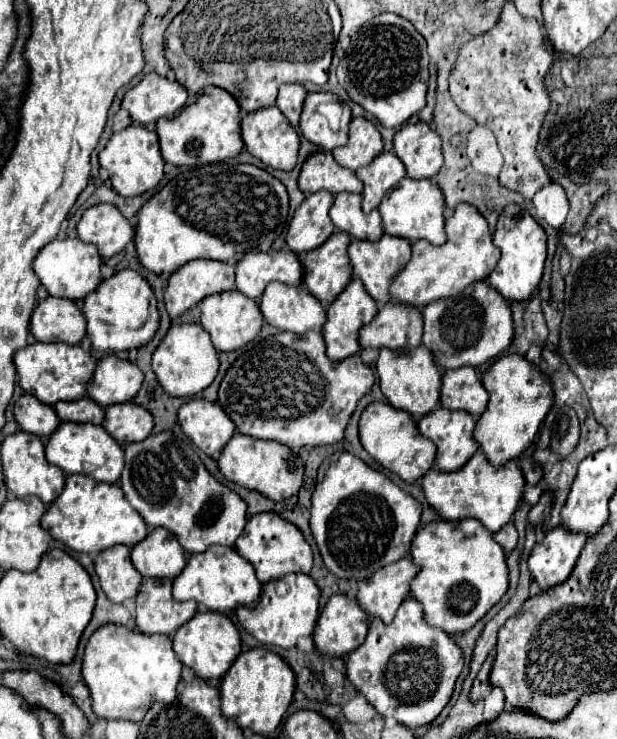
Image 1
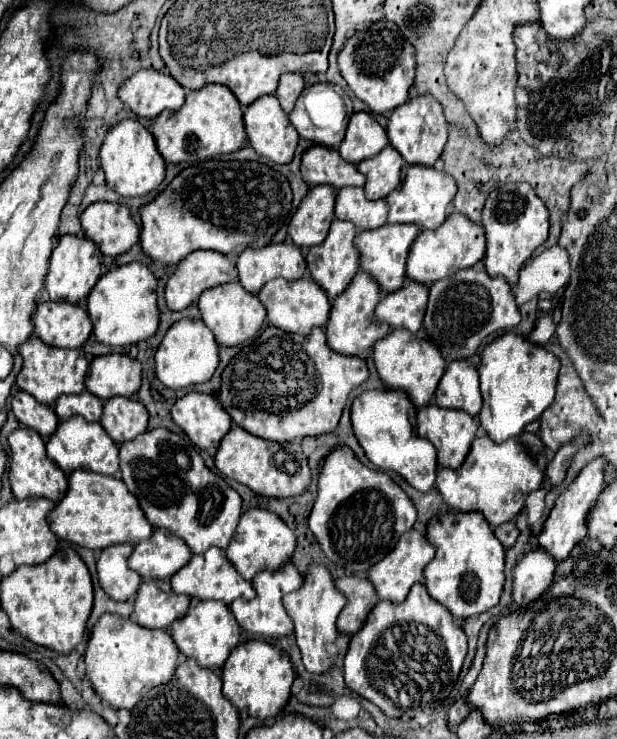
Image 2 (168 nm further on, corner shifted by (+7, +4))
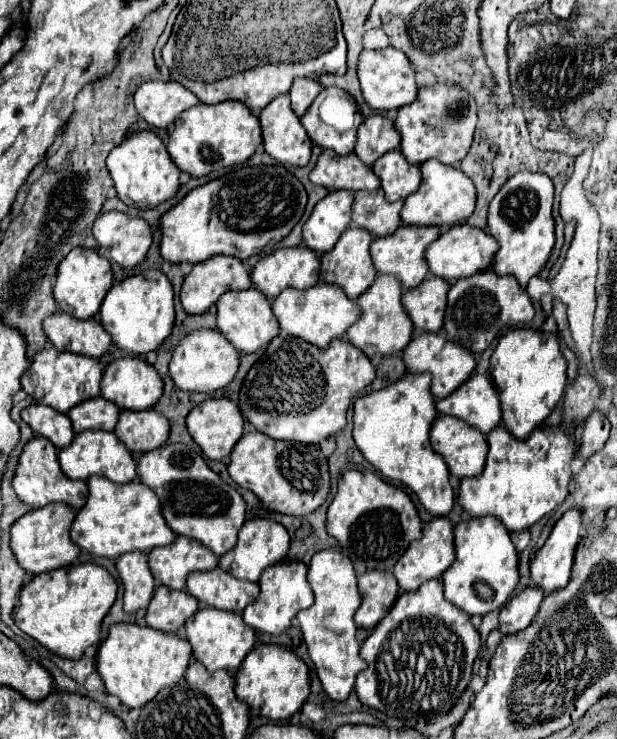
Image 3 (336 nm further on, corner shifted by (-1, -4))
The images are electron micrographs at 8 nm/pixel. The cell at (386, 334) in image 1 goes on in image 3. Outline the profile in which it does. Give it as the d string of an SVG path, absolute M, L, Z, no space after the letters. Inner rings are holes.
M428 276L420 286L404 292L402 302L416 330L438 332L442 328L448 288L444 278Z

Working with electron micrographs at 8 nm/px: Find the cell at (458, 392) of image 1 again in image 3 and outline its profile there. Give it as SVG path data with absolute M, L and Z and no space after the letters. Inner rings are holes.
M474 374L450 396L436 402L440 414L458 416L484 434L500 424L502 412L498 412L498 406L498 392L492 384L492 378L486 374Z

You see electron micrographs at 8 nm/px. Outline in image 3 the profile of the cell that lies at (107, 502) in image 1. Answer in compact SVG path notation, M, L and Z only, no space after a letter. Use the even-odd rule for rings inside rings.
M104 476L88 478L90 496L86 506L78 512L74 526L70 530L72 542L90 552L92 556L116 558L132 550L144 550L172 544L176 534L168 528L162 518L160 502L156 492L142 482L128 482L128 484L112 484L104 480Z

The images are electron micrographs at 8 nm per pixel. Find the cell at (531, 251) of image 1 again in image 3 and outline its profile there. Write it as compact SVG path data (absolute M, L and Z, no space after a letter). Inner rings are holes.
M518 172L514 174L500 192L492 198L488 210L488 232L498 240L500 250L494 260L494 272L500 276L516 276L522 286L536 276L552 248L554 248L554 184L546 174L540 172Z

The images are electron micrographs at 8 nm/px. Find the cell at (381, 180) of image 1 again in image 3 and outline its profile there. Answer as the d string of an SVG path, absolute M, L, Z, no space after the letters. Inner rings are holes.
M400 150L386 152L380 160L376 160L372 170L380 178L382 190L390 202L406 198L416 192L420 184L420 166L408 164Z

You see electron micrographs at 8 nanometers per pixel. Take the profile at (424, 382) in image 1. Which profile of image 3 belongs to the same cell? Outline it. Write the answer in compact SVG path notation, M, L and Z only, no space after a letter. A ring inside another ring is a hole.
M422 332L414 336L410 344L406 346L404 364L408 372L430 372L432 374L432 394L436 400L440 400L452 394L460 384L464 384L464 380L468 380L468 376L472 376L476 368L476 358L472 356L472 352L468 352L468 348L460 348L458 344L452 344L452 340L444 336L444 332L436 332L436 334Z

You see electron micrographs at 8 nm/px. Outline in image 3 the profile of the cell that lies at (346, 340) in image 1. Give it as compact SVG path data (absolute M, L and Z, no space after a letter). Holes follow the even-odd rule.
M380 274L372 288L368 288L358 300L358 306L362 308L362 318L348 328L346 338L360 348L366 356L392 356L400 354L408 342L412 340L412 320L406 316L406 310L402 306L402 284L392 274Z

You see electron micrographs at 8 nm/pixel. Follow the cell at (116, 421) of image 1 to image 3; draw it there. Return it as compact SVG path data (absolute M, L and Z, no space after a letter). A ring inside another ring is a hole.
M122 410L116 424L116 436L130 452L150 452L166 444L170 424L156 410Z

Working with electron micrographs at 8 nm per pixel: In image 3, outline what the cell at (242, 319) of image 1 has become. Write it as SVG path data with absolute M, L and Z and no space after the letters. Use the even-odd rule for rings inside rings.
M256 288L230 290L218 298L216 308L218 308L218 330L236 346L238 352L256 352L262 346L270 344L272 338L276 338L280 332L278 320L272 314L268 298Z

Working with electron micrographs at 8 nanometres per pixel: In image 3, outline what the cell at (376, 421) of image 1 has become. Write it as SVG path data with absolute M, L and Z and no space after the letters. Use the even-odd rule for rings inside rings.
M404 374L396 384L358 396L354 402L354 442L362 456L386 478L402 482L420 498L422 506L434 516L446 516L454 506L448 466L442 456L432 452L428 432L438 416L430 392L430 374Z

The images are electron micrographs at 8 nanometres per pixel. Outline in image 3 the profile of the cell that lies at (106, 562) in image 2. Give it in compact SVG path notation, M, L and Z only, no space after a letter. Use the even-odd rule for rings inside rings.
M126 552L118 558L116 570L124 584L124 610L136 612L146 608L154 592L154 576L148 572L146 552Z

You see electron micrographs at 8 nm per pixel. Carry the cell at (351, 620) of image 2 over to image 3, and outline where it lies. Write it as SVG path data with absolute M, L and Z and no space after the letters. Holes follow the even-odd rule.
M364 572L358 576L362 604L354 616L356 624L372 630L396 602L400 588L392 572Z

